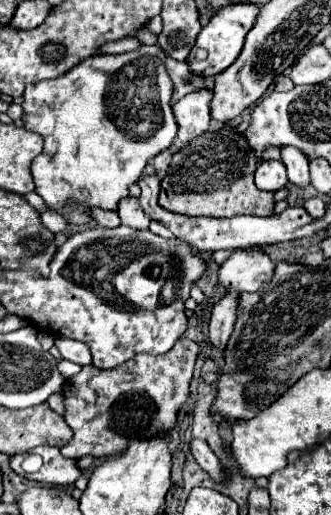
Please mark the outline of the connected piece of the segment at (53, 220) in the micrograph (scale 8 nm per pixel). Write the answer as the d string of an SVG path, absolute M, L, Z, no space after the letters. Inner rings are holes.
M47 210L47 212L41 214L41 224L47 230L51 230L51 232L63 232L67 228L65 218L61 218L61 214L53 214L51 210Z

